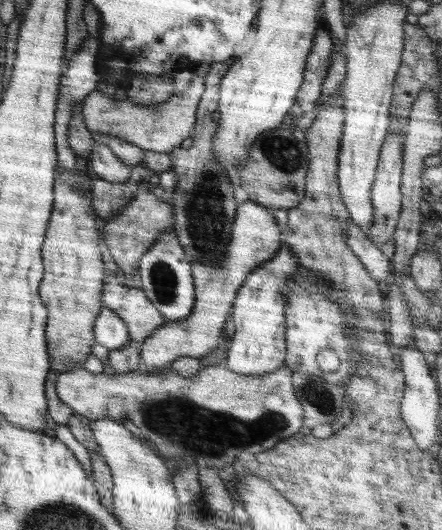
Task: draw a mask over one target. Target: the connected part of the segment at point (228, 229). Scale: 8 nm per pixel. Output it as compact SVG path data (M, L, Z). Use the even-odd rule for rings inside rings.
M231 60L227 62L216 62L210 66L209 73L205 75L205 90L200 98L198 109L196 110L196 123L194 130L191 132L193 138L192 147L187 149L173 149L168 155L172 162L173 173L177 174L177 188L173 194L173 202L171 204L174 209L174 232L177 239L183 247L183 251L187 254L190 261L202 262L208 265L215 266L227 252L227 246L231 242L232 226L237 214L237 204L235 204L233 186L234 181L227 176L227 172L221 168L221 165L216 162L214 155L214 136L218 128L218 122L213 121L212 114L218 110L219 89L221 79L231 66Z

